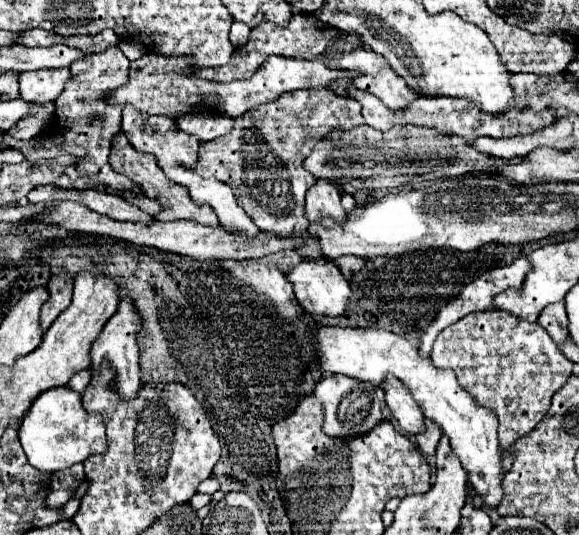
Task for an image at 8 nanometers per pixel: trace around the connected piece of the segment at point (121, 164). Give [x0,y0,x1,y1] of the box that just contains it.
[111,132,217,224]

